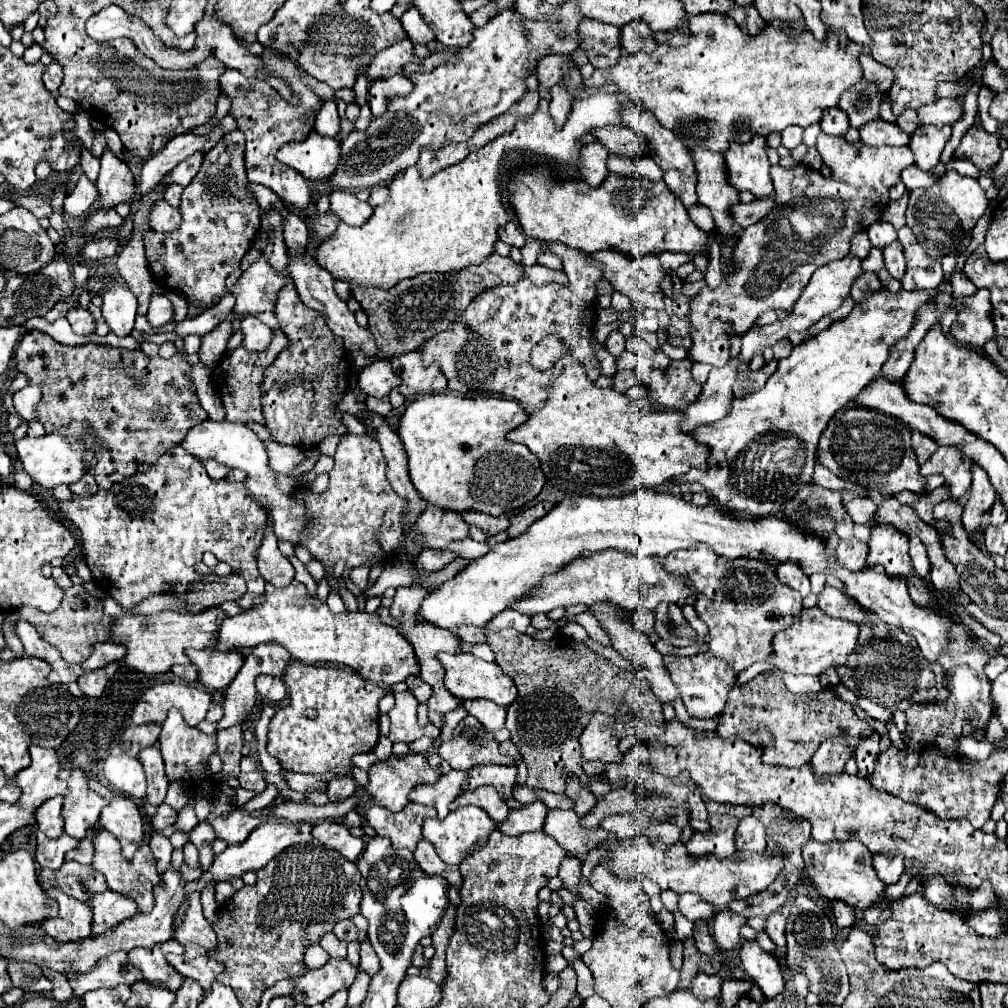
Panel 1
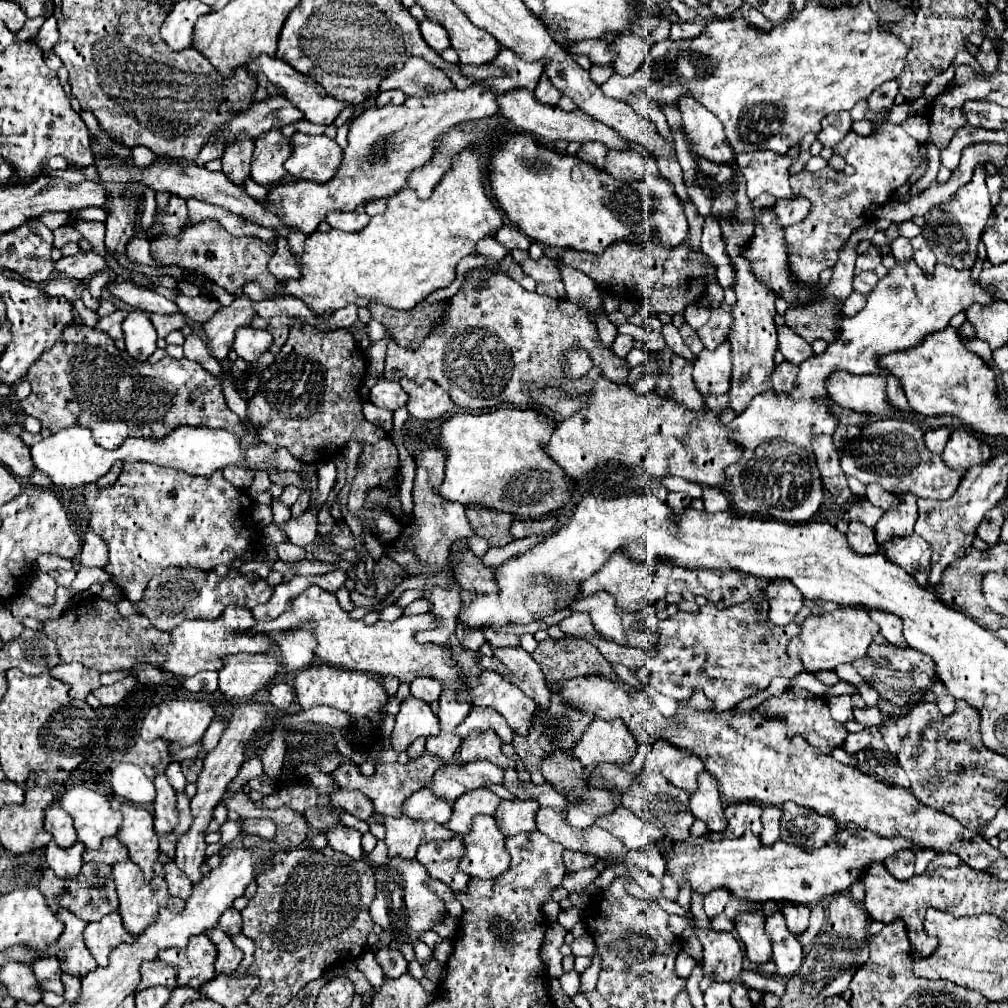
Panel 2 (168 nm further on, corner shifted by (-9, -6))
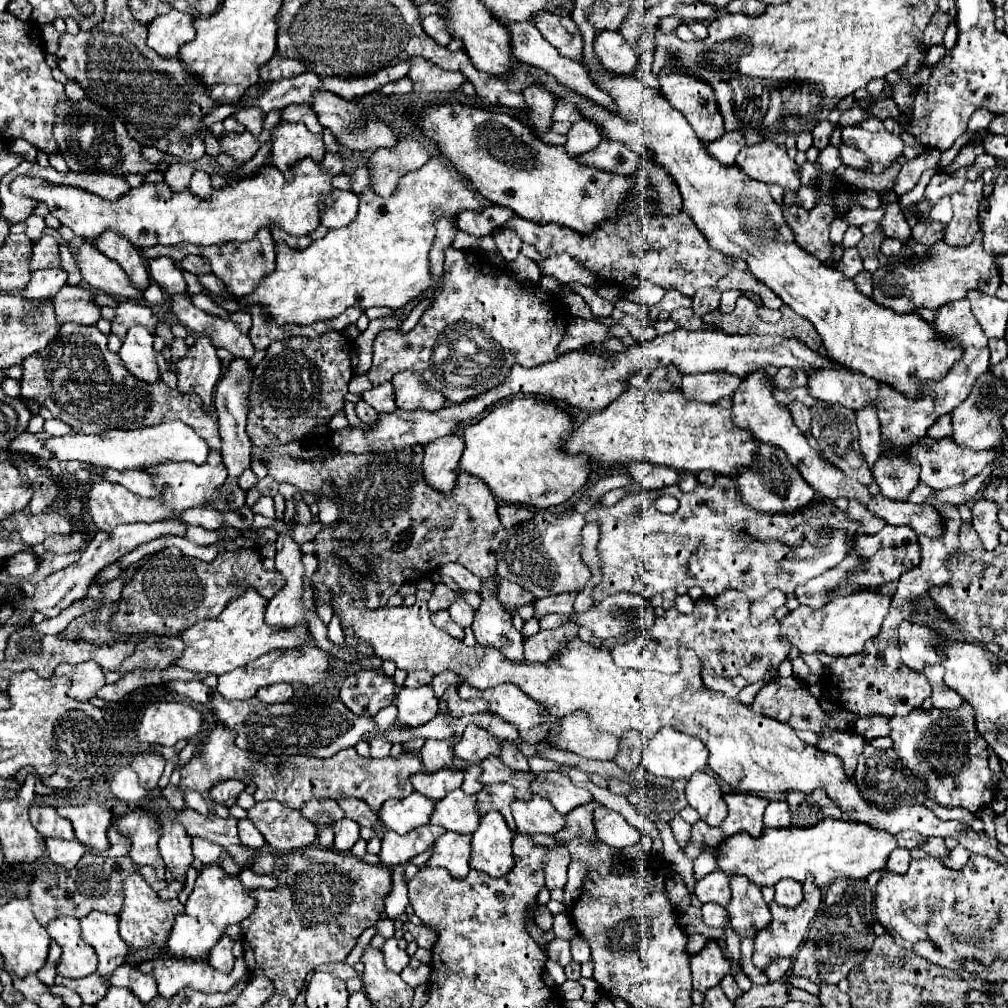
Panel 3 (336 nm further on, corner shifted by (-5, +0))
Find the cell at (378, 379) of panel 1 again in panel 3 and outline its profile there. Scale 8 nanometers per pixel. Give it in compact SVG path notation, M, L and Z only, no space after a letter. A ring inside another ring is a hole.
M382 383L378 387L372 387L362 393L362 399L374 407L378 413L392 413L396 409L394 403L394 389L392 383Z

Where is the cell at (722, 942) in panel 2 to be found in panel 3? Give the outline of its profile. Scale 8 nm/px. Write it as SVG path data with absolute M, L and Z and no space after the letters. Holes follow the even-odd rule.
M710 941L700 953L692 955L692 987L706 993L710 987L718 985L730 971L730 961L724 957L716 941Z

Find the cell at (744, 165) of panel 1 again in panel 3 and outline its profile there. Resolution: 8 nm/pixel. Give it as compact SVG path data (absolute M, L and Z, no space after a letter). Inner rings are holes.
M774 141L744 147L736 157L736 165L756 181L778 183L792 191L798 191L800 187L800 167L788 157L786 147L776 145Z

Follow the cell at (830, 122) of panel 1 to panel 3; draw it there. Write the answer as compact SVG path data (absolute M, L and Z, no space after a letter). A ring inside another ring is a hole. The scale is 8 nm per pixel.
M820 121L814 129L812 129L812 135L814 135L814 147L816 149L824 149L828 147L828 141L830 141L830 135L832 131L836 129L836 125L832 125L830 121Z

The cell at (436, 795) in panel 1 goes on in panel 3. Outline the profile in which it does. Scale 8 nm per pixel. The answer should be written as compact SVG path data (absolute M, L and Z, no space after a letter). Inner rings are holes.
M412 793L404 799L388 799L382 805L378 817L386 825L386 829L404 835L420 825L426 825L432 815L432 809L434 801L420 793Z

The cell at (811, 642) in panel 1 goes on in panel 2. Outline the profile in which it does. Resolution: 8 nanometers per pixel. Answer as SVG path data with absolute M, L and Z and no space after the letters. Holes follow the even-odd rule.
M840 607L834 613L824 613L820 617L808 617L804 621L804 631L788 643L788 655L798 657L806 671L834 671L840 663L854 663L866 655L878 625L870 621L866 609Z

